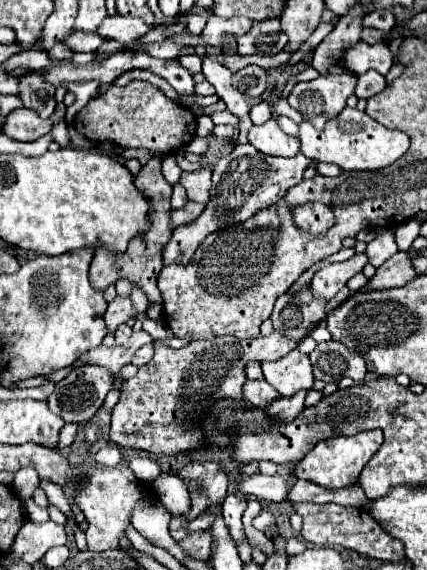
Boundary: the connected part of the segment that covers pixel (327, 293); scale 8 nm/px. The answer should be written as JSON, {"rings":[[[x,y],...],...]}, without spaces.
{"rings":[[[356,252],[350,260],[344,262],[334,262],[334,264],[324,264],[310,282],[310,288],[314,290],[314,294],[322,296],[324,300],[330,300],[342,286],[346,286],[346,282],[362,272],[362,268],[366,266],[368,256],[366,252]]]}

